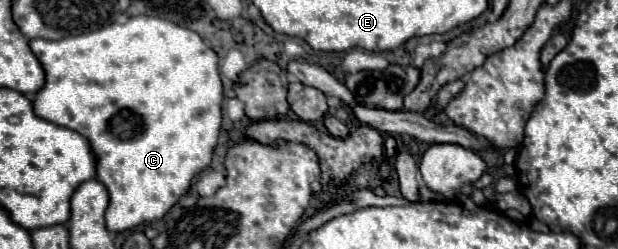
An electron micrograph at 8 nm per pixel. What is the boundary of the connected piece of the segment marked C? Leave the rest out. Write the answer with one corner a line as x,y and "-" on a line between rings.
134,16
124,24
110,24
62,40
34,38
30,48
46,72
46,84
34,98
34,112
90,140
96,156
96,178
110,192
108,230
124,232
160,220
190,190
192,178
212,162
224,98
216,52
194,30
152,16

